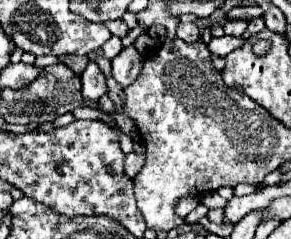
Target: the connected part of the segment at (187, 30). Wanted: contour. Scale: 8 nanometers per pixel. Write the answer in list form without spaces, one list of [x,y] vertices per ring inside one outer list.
[[[180,24],[176,28],[176,36],[184,42],[196,42],[200,38],[200,30],[196,24]]]

